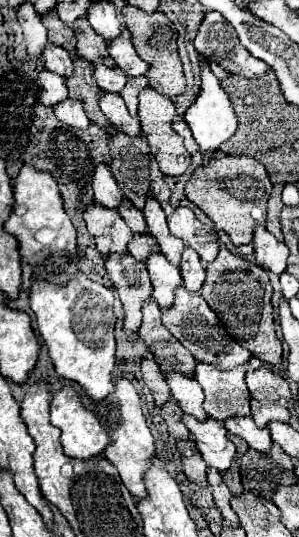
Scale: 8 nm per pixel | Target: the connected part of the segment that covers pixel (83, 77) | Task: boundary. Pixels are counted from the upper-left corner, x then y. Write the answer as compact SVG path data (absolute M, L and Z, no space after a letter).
M74 56L74 74L66 78L66 86L68 86L70 98L84 102L84 110L94 124L110 126L98 106L100 88L96 86L96 80L94 80L94 64L86 62L80 56Z

